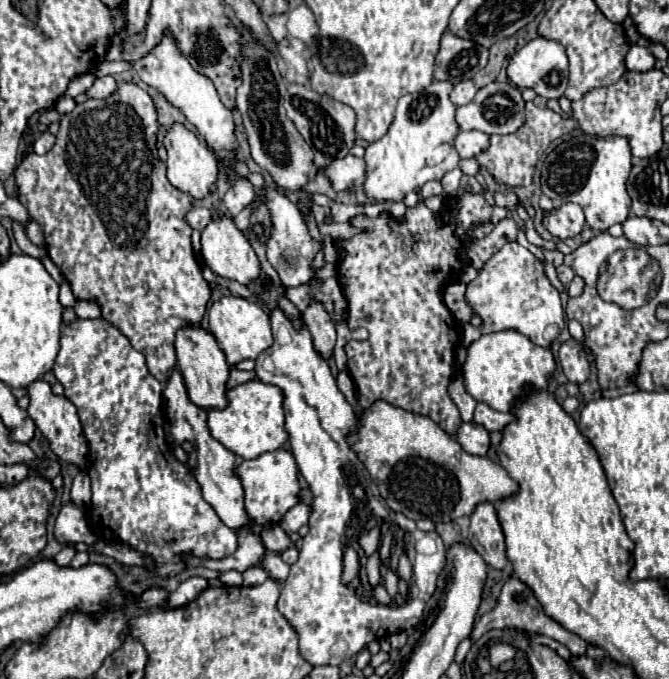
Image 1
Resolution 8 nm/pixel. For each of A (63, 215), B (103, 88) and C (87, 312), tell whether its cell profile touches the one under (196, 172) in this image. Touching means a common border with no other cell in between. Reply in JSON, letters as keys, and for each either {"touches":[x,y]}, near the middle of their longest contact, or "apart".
{"A":{"touches":[175,185]},"B":"apart","C":"apart"}

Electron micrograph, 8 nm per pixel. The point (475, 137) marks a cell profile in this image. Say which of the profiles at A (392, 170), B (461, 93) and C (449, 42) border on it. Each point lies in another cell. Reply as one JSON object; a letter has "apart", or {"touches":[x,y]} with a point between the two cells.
{"A":{"touches":[454,145]},"B":"apart","C":"apart"}

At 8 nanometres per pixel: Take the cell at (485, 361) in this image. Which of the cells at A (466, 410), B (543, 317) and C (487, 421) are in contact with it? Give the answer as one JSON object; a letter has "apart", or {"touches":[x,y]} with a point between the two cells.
{"A":{"touches":[465,388]},"B":{"touches":[514,331]},"C":{"touches":[492,407]}}

